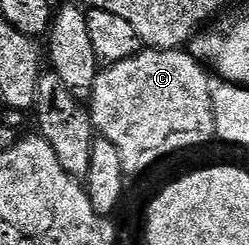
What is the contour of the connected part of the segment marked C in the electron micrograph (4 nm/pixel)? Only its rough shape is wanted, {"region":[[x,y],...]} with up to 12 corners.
{"region":[[184,48],[106,64],[87,97],[126,175],[215,137]]}

